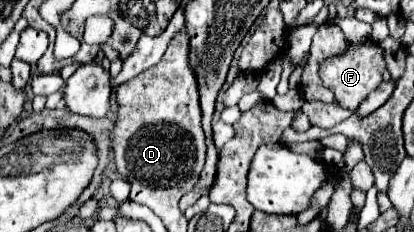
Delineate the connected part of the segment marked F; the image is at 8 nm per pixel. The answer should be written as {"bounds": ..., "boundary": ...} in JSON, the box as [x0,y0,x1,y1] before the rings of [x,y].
{"bounds":[319,39,387,111],"boundary":[[[363,39],[359,45],[349,43],[345,53],[333,55],[321,63],[319,77],[327,89],[333,91],[337,105],[343,109],[355,111],[355,107],[361,103],[363,97],[367,97],[377,85],[379,77],[383,77],[383,71],[387,69],[383,49],[373,41],[373,39]]]}

